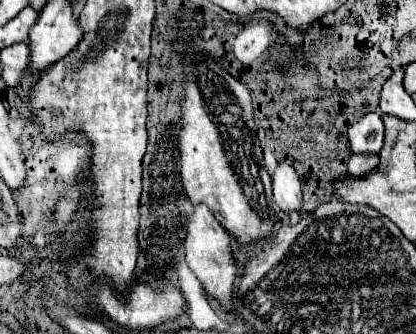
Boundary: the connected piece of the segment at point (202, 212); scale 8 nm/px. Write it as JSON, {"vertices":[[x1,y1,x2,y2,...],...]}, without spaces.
{"vertices":[[195,205,195,211,189,217,185,255,187,255,189,269,195,271,205,291,211,297,215,297,225,311,233,311,233,283,237,279,237,263,231,253,231,237,205,205]]}

